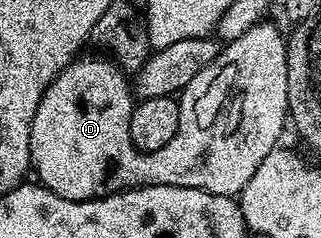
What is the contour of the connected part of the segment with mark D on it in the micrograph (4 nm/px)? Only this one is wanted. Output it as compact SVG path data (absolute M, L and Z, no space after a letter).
M258 21L247 29L247 33L243 33L243 37L228 40L215 57L215 61L211 61L211 65L207 65L207 69L199 69L199 73L195 73L193 80L185 86L185 90L180 92L179 95L181 116L179 117L177 135L171 137L171 141L167 141L167 145L163 145L163 149L155 149L154 151L140 151L131 141L129 122L135 106L135 96L126 72L122 71L112 58L106 57L104 54L101 54L102 56L82 54L74 59L72 63L66 65L53 78L51 85L47 85L47 89L39 101L39 109L35 109L35 117L31 121L31 157L29 162L35 175L37 171L38 177L36 176L36 178L39 180L40 186L46 187L48 191L55 193L59 197L67 197L71 201L102 199L105 195L114 195L120 191L130 191L133 187L154 187L155 185L194 187L200 191L210 191L216 195L240 196L243 185L247 185L247 181L251 181L251 176L254 175L255 169L259 169L259 165L263 165L263 157L267 157L267 153L278 150L280 143L277 142L281 139L281 130L284 129L285 123L287 127L287 116L289 114L287 57L285 56L287 39L284 34L281 36L281 31L275 24L265 22L269 21Z

